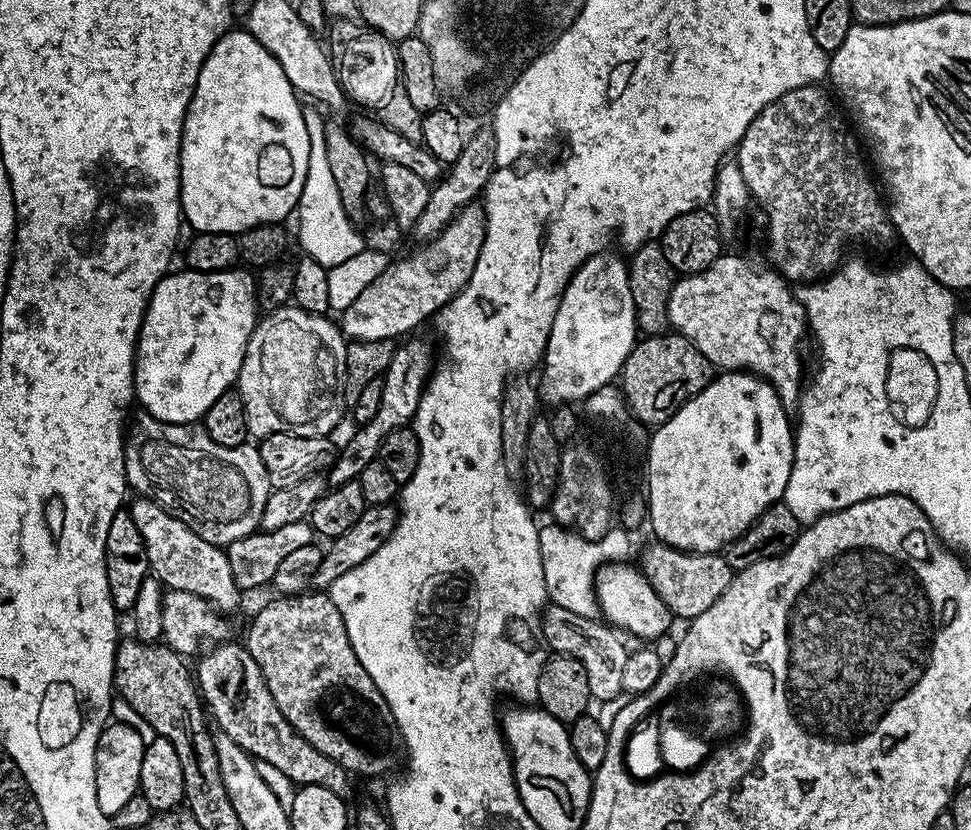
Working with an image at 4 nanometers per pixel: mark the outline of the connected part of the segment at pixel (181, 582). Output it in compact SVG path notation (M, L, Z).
M136 498L130 505L130 511L134 526L138 526L138 534L142 534L142 542L146 546L151 575L165 589L186 590L190 594L198 594L211 607L225 614L232 614L240 604L242 589L234 582L234 574L230 574L227 551L221 545L206 542L206 538L190 530L186 522L170 515L151 498Z

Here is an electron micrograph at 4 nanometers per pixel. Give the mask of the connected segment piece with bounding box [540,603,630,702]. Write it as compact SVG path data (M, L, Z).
M549 603L542 613L540 634L545 645L553 653L578 658L578 662L582 662L593 701L612 700L619 692L625 691L622 674L626 670L630 648L620 641L622 636L617 629L599 619L591 620L562 606Z

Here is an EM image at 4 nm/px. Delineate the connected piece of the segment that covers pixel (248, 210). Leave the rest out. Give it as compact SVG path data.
M229 30L224 37L213 46L202 70L198 74L198 82L194 86L194 94L190 98L188 112L184 116L184 129L180 139L180 210L187 227L196 232L231 232L239 234L259 224L280 224L288 215L297 211L302 186L306 182L306 170L310 162L310 134L306 134L304 108L301 97L292 88L290 79L286 78L278 60L266 50L257 38L247 30Z

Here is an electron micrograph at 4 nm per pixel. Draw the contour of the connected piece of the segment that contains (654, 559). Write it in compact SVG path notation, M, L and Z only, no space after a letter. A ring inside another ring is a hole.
M651 543L645 546L638 567L650 586L654 586L658 598L666 602L673 617L680 619L681 616L684 622L691 622L698 614L706 614L706 610L710 610L710 606L714 606L714 602L726 594L734 570L725 562L723 555L714 552L683 552L668 544Z

